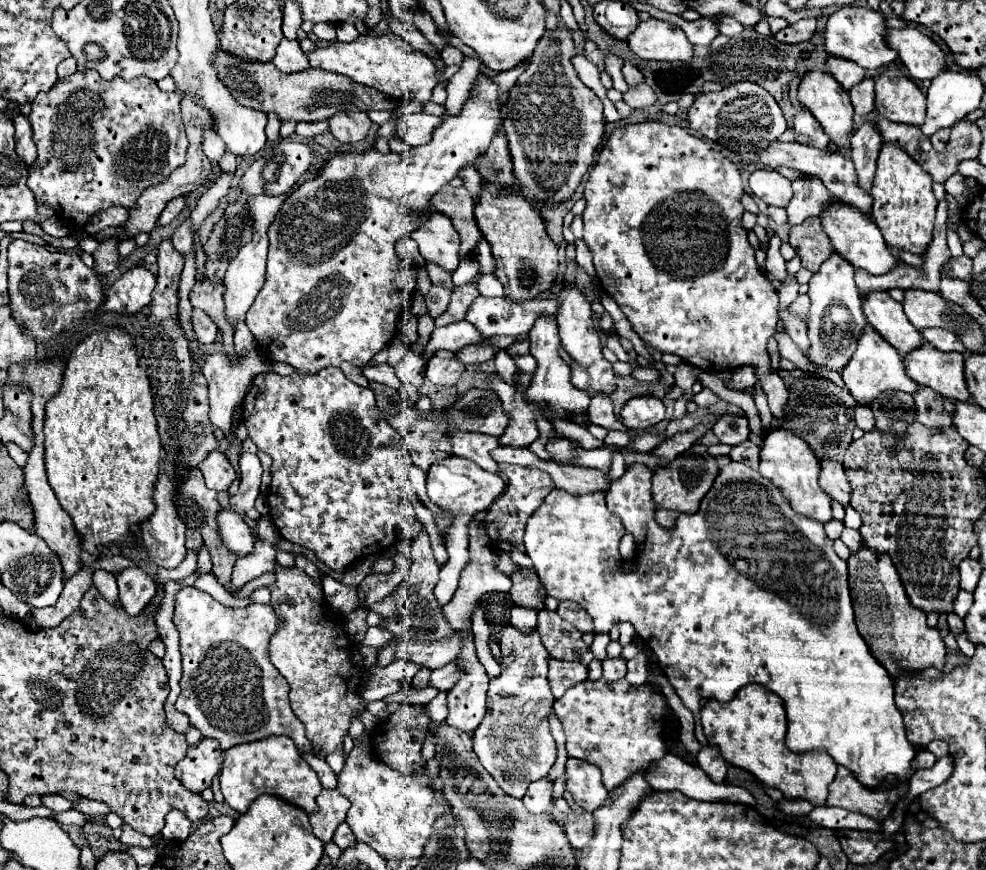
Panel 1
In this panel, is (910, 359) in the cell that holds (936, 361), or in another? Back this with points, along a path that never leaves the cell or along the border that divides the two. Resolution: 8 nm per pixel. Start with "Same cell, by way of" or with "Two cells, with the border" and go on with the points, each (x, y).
Same cell, by way of (912, 357)

